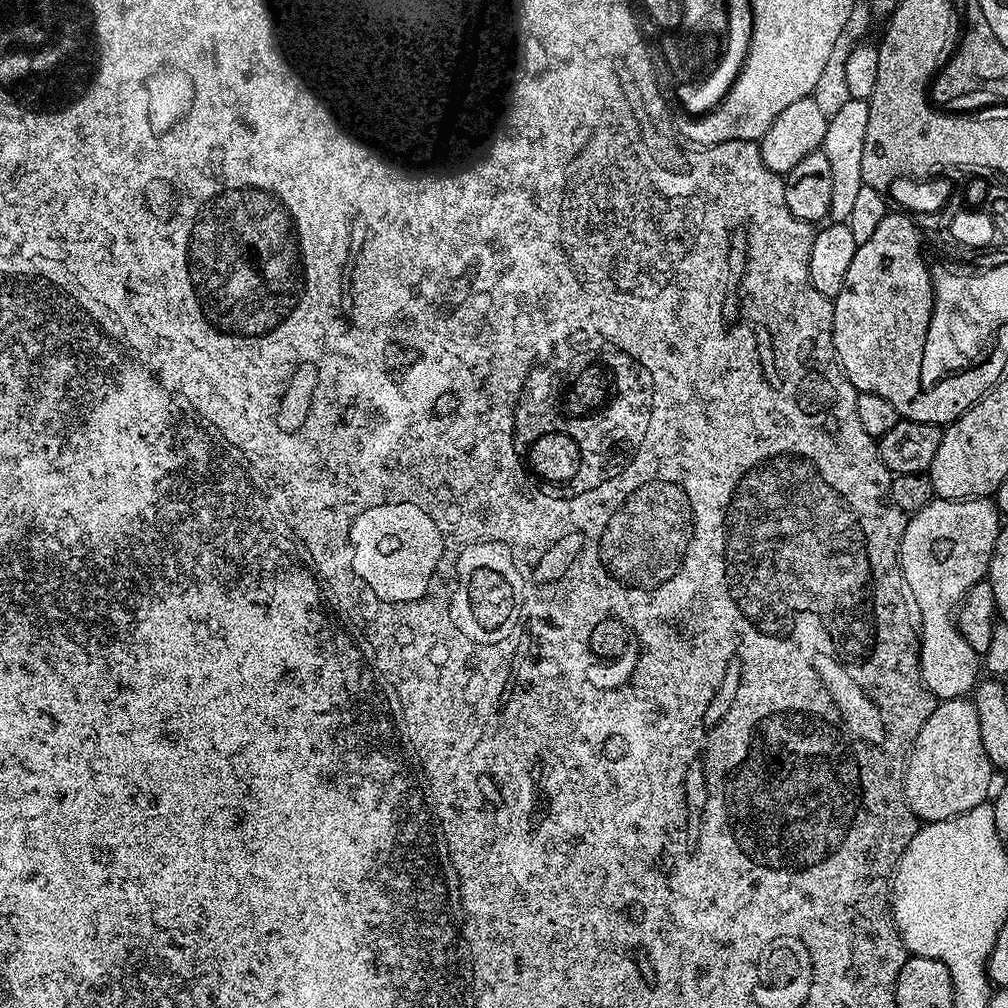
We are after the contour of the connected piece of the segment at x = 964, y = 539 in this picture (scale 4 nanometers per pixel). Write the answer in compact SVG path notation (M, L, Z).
M934 498L925 508L908 516L908 525L904 528L900 543L900 574L907 595L918 613L920 677L937 701L967 697L981 679L981 657L974 650L970 650L970 642L962 638L960 627L956 624L956 613L970 586L987 577L1001 523L1002 513L988 498L967 500Z

